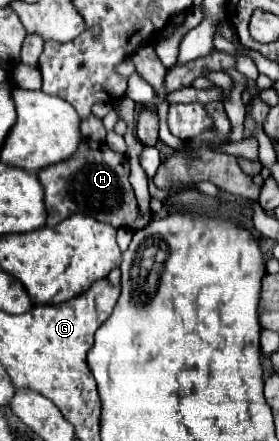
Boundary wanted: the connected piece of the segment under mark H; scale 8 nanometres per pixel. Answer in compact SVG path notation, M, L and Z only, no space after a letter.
M84 139L78 147L78 153L74 153L70 161L62 161L38 173L38 179L46 191L46 225L54 227L72 213L82 213L88 217L96 217L102 223L110 223L116 229L142 229L148 223L142 223L144 217L140 215L128 175L130 165L126 155L112 151L106 143Z

